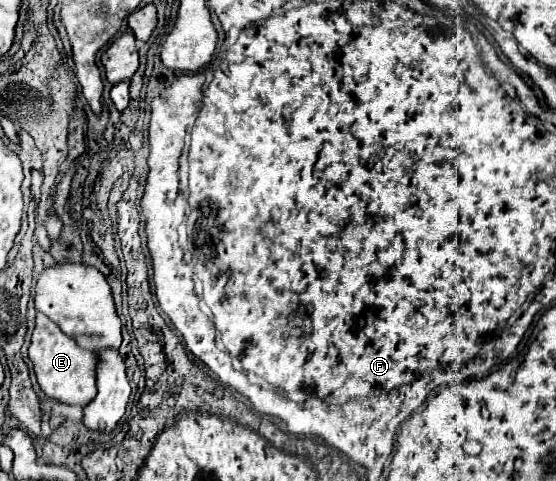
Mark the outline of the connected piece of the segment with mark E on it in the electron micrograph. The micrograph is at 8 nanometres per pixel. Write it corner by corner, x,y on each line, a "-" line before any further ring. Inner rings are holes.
37,313
37,325
31,337
31,345
29,345
29,359
33,361
37,383
47,397
67,403
67,405
85,407
97,395
97,387
95,387
95,369
99,365
97,353
79,349
77,343
71,337
67,337
43,313

